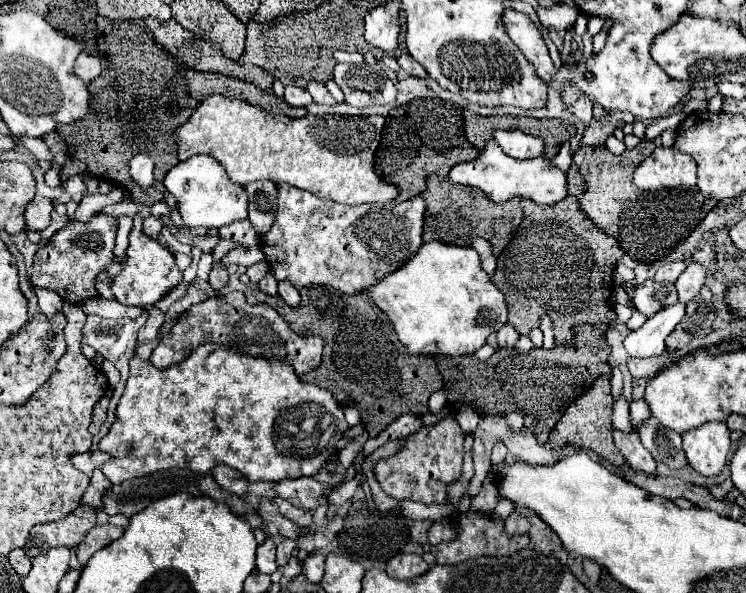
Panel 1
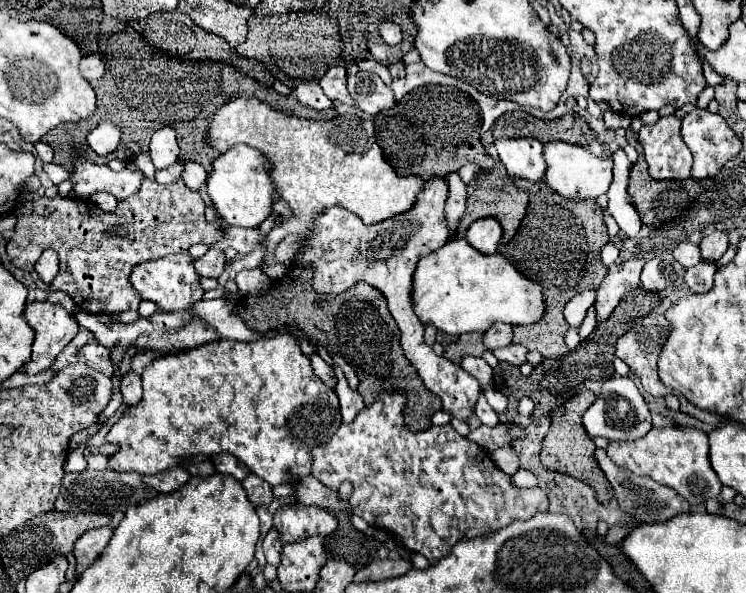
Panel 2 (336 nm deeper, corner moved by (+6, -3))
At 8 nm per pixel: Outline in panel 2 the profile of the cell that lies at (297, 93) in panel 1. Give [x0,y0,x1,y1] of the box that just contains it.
[295,83,333,109]

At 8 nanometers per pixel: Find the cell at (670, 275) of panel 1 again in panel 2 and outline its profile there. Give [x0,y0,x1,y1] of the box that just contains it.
[673,243,701,269]

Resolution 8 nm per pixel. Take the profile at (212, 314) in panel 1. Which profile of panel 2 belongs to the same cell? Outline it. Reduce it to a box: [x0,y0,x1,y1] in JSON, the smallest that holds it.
[311,353,337,387]

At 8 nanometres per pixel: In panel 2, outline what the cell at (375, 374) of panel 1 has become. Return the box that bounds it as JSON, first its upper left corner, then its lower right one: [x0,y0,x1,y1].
[237,267,439,429]

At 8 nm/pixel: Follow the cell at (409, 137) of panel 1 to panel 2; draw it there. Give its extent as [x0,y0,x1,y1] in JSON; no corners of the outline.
[375,61,495,181]

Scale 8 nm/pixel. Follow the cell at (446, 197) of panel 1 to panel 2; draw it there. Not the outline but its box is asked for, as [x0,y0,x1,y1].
[453,167,529,243]

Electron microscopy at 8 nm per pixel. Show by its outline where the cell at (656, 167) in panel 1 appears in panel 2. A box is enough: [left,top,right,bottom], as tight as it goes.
[639,115,693,181]

